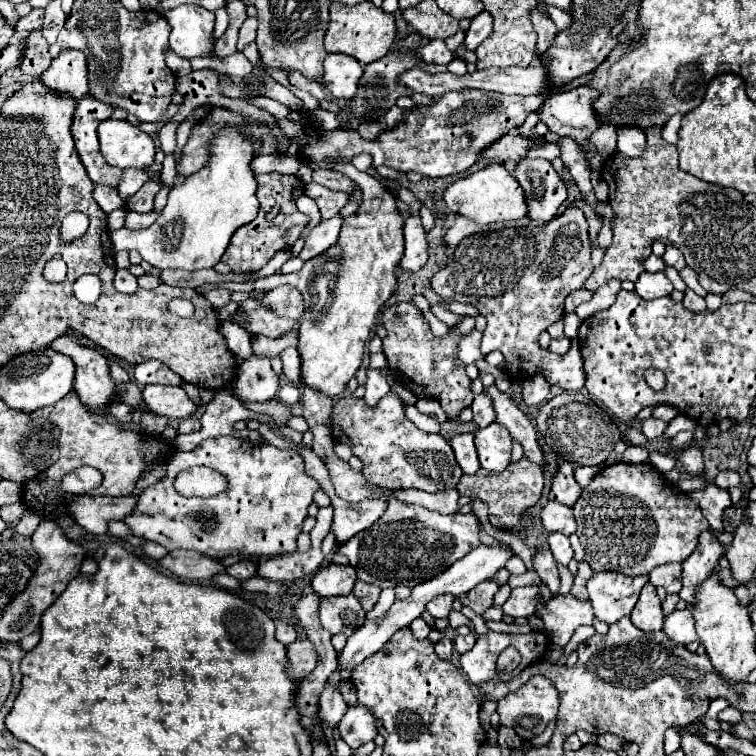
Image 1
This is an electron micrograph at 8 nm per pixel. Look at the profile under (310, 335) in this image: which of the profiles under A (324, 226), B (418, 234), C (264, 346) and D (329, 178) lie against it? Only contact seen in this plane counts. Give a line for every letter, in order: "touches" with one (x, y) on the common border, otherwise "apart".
A: touches (331, 245)
B: touches (404, 241)
C: touches (298, 337)
D: touches (346, 175)

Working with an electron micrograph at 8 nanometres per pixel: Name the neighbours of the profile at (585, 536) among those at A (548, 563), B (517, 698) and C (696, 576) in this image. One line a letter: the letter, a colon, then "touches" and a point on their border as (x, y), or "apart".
A: apart
B: apart
C: touches (697, 543)

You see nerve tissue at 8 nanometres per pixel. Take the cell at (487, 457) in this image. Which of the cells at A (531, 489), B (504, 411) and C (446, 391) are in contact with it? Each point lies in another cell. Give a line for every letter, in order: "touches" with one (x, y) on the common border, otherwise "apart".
A: touches (494, 470)
B: touches (506, 429)
C: apart

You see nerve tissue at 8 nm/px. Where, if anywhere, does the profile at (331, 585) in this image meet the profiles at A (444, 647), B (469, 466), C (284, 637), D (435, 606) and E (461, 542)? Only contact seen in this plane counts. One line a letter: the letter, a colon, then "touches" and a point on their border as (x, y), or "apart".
A: apart
B: apart
C: apart
D: apart
E: touches (354, 569)

